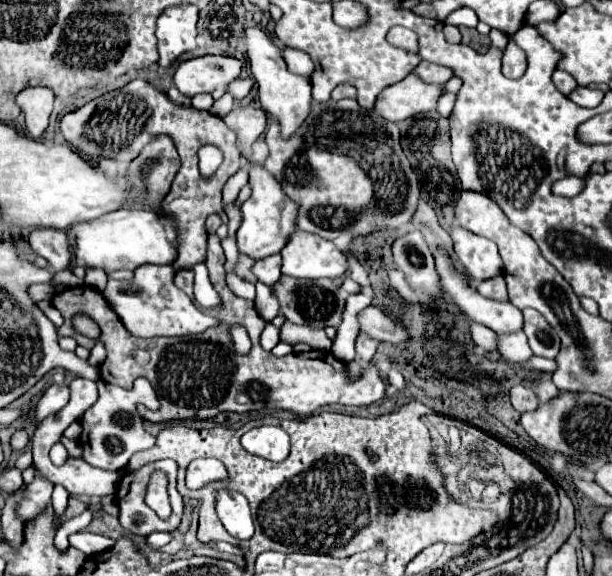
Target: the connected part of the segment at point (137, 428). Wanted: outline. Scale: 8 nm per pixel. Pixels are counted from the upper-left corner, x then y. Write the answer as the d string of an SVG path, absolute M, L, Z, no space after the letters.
M139 377L131 390L121 389L117 385L109 385L105 381L99 381L97 385L99 385L99 399L81 417L83 433L79 437L79 445L83 449L83 459L89 465L105 469L105 471L121 471L129 463L133 453L151 449L155 445L155 437L145 431L143 419L137 413L135 405L143 404L147 409L157 411L159 397L157 397L155 389L151 387L149 379L145 379L145 377Z

